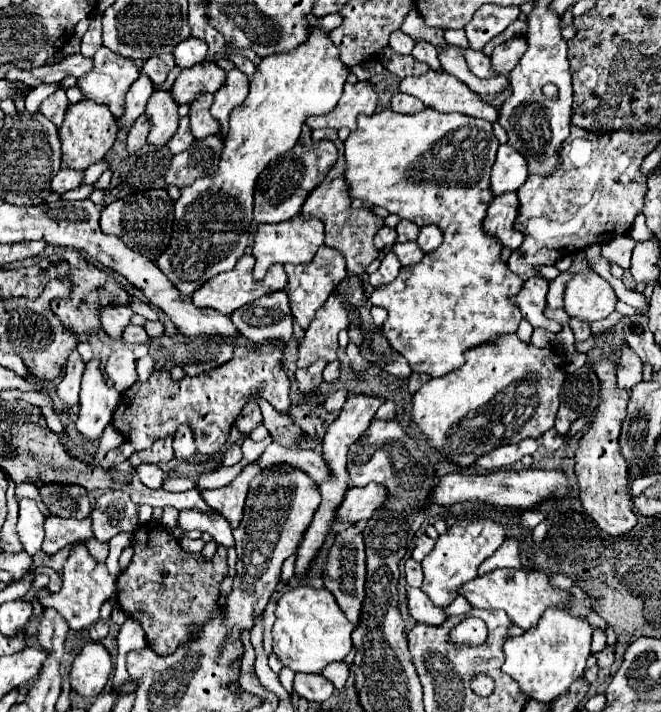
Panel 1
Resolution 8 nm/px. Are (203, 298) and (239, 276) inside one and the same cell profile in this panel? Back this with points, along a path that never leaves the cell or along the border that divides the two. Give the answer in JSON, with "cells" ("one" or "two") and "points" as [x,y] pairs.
{"cells":"one","points":[[222,294]]}

